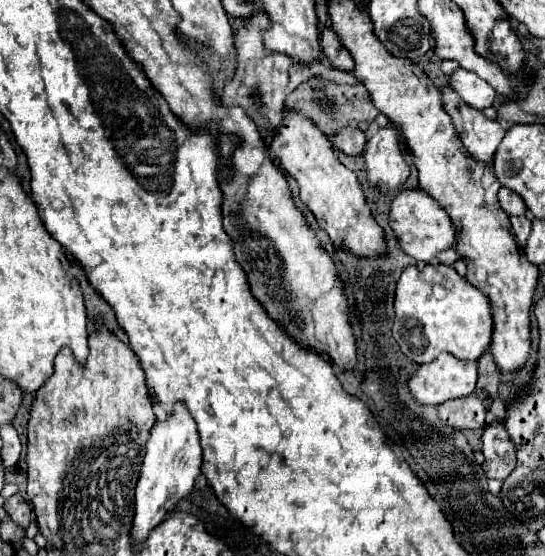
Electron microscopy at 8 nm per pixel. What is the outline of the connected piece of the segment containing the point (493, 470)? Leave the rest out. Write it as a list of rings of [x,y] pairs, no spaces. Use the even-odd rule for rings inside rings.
[[[488,425],[482,435],[482,453],[484,463],[482,469],[486,477],[492,479],[504,479],[516,465],[516,445],[510,439],[504,425]]]

